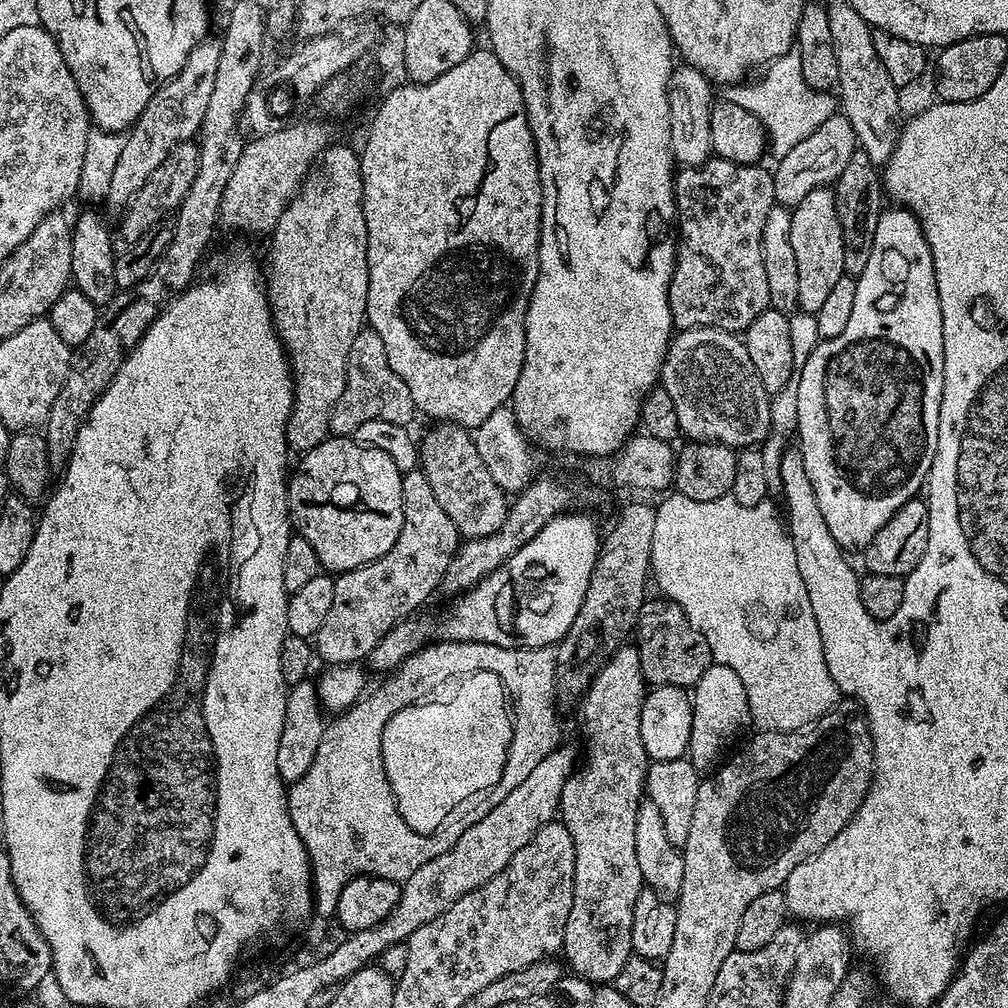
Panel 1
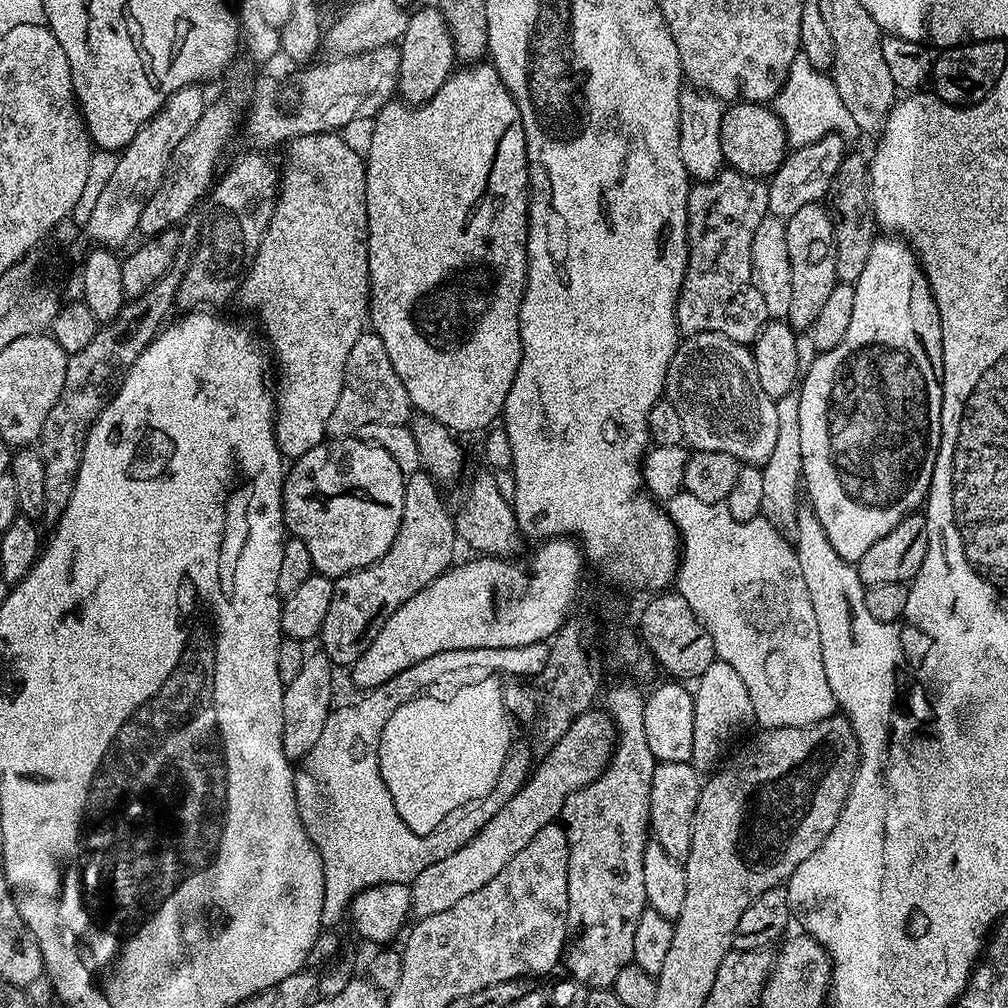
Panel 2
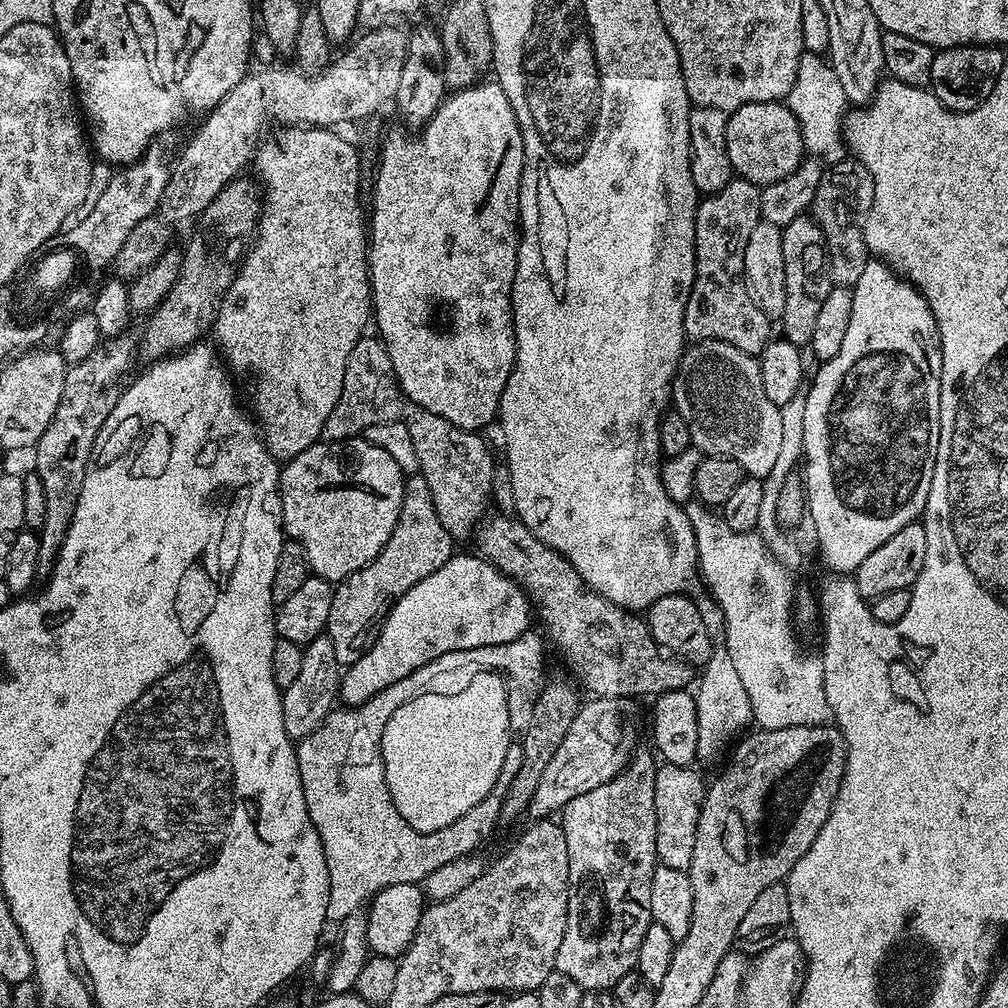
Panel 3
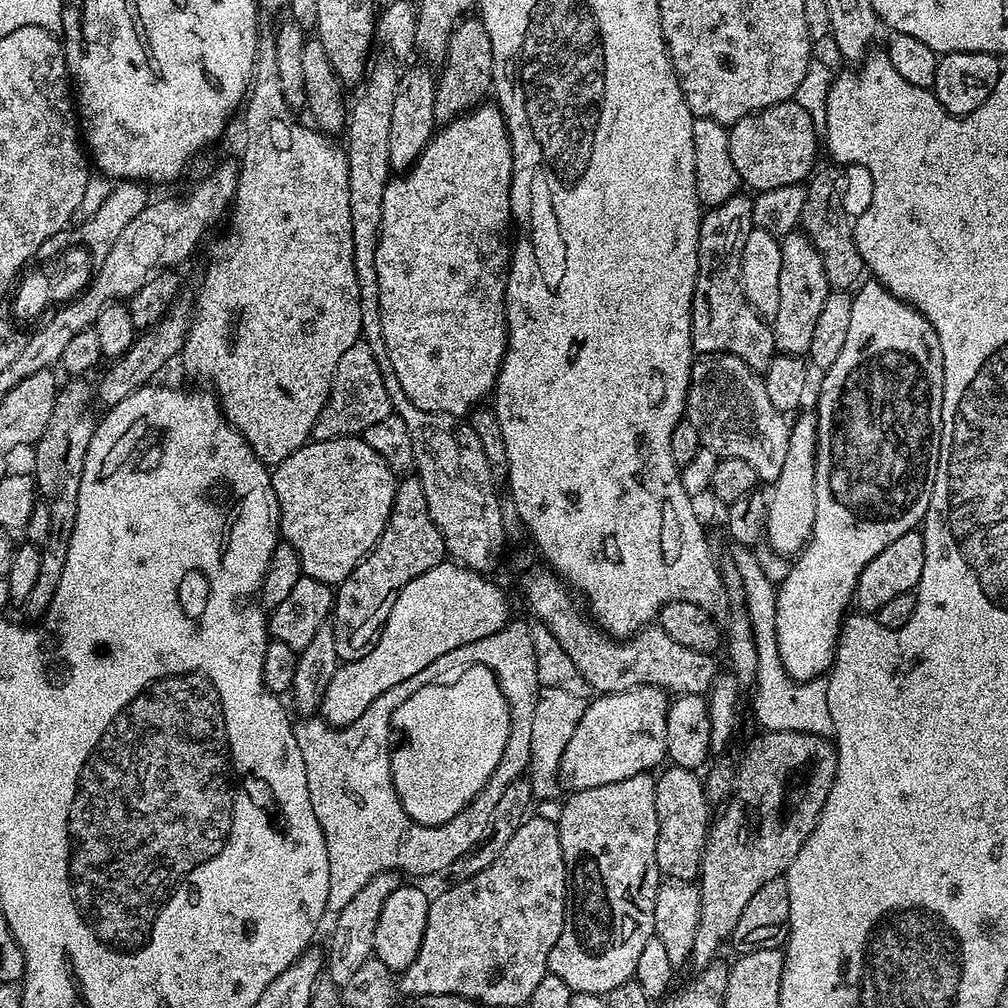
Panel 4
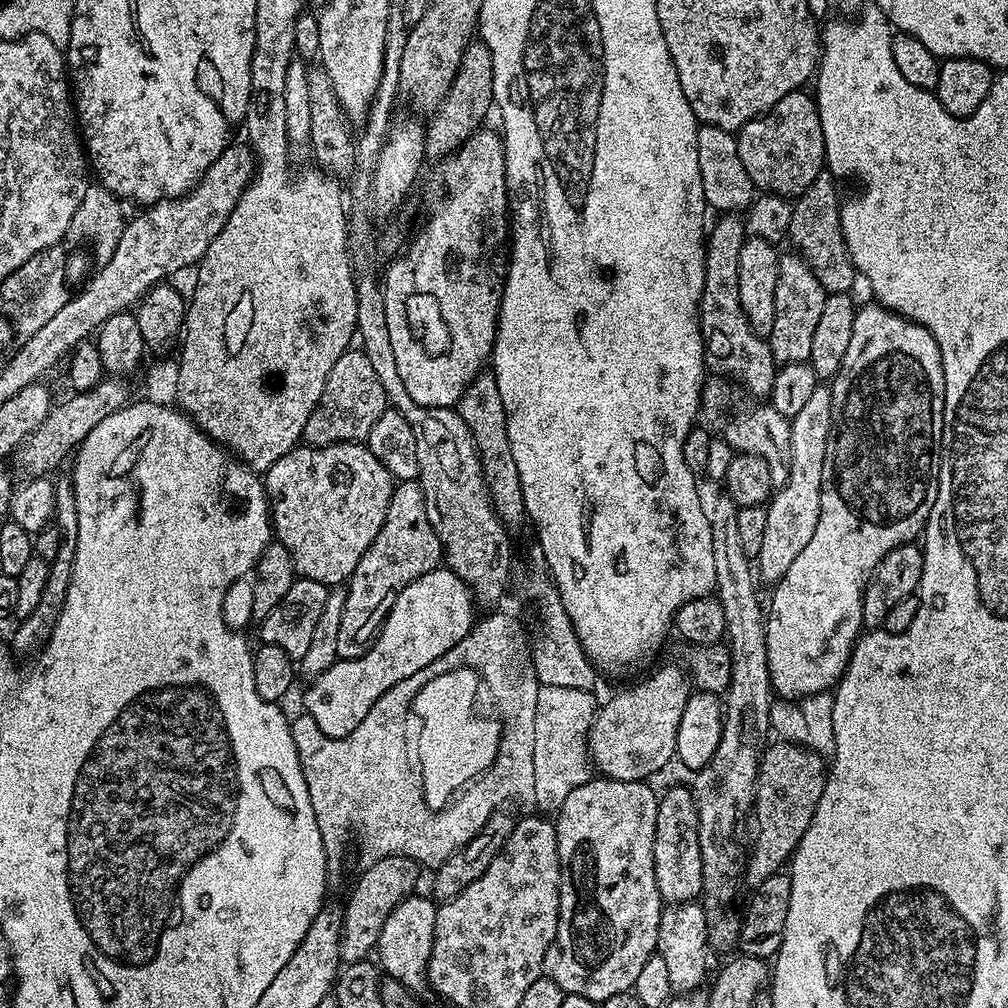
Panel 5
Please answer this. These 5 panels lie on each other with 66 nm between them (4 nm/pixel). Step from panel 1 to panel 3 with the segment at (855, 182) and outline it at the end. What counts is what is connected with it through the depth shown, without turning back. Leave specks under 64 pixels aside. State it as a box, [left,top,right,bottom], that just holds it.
[810,162,870,286]

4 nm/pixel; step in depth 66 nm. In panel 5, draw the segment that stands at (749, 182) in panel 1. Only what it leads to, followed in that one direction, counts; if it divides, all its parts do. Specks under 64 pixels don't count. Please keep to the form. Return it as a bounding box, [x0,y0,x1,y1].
[700,214,778,398]

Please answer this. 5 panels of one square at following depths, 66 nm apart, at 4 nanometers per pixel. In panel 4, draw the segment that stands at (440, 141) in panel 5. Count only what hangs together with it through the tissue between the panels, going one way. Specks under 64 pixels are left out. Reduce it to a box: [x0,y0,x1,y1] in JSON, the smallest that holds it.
[434,18,494,126]

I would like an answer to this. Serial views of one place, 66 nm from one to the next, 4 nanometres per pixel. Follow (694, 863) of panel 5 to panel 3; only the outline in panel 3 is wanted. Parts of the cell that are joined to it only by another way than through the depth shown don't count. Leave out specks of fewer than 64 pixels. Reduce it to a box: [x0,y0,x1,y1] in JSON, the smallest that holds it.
[654,763,706,870]

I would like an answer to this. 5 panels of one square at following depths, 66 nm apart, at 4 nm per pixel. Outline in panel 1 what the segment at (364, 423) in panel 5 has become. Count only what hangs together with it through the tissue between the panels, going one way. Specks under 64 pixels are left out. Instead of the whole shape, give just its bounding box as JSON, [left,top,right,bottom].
[330,327,418,438]

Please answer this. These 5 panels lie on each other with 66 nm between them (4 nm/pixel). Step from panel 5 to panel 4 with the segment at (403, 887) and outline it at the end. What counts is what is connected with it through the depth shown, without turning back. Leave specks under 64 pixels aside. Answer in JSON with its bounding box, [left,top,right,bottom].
[326,873,401,986]

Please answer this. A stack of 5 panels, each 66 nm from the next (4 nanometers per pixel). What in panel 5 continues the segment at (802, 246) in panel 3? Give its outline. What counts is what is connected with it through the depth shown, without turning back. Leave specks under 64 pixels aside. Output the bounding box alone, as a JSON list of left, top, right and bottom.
[766,254,824,365]

